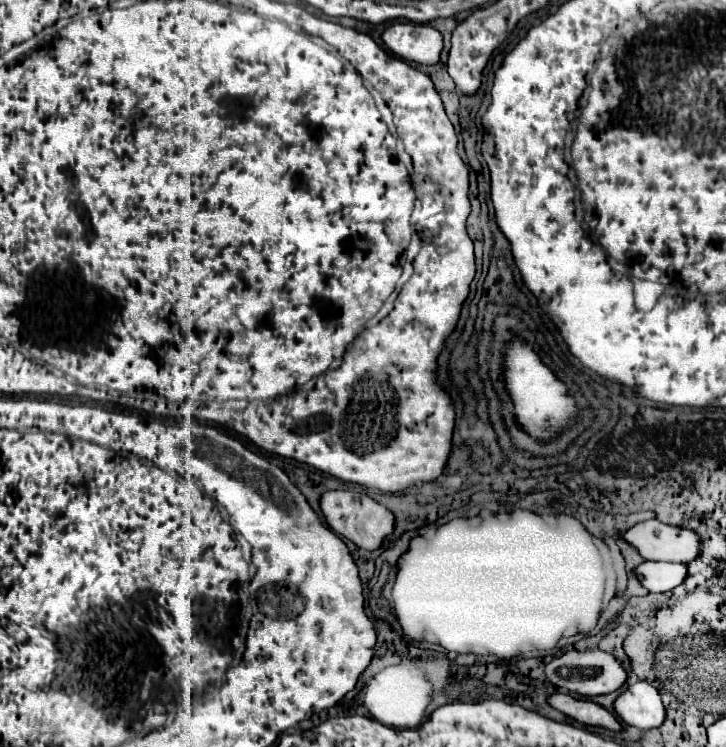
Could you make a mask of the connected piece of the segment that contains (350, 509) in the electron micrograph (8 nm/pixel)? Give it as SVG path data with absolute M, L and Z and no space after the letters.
M330 490L320 498L320 510L328 522L328 526L342 538L352 540L356 546L364 550L376 550L386 536L394 532L394 514L382 504L374 502L370 496L352 492L352 490Z

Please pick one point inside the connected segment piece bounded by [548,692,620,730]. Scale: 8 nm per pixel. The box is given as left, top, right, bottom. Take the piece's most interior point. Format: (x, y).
(584, 711)

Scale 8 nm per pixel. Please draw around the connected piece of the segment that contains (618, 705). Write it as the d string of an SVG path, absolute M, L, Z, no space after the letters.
M634 682L614 702L614 710L630 726L640 730L658 728L664 722L664 706L658 690L648 682Z

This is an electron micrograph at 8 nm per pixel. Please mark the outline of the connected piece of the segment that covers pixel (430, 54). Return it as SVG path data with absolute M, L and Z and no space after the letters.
M394 22L382 34L384 44L396 56L432 66L440 60L442 52L442 34L430 24L414 24L414 22Z

